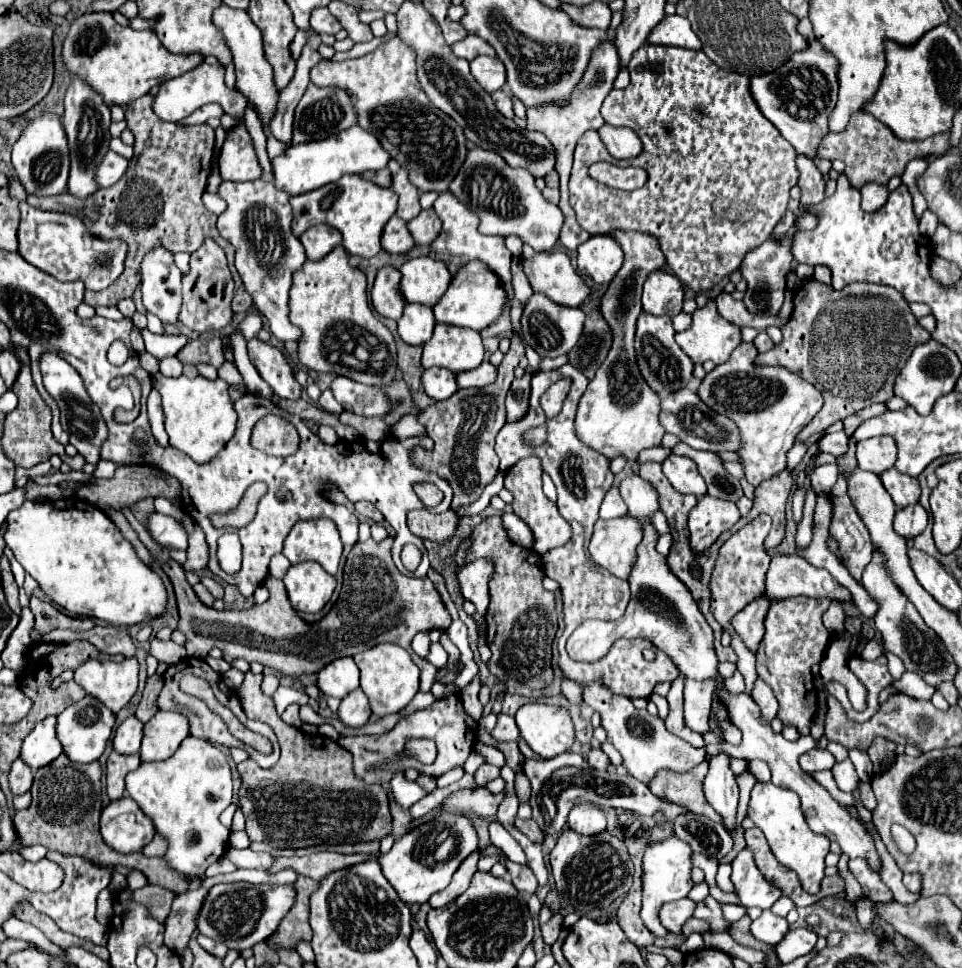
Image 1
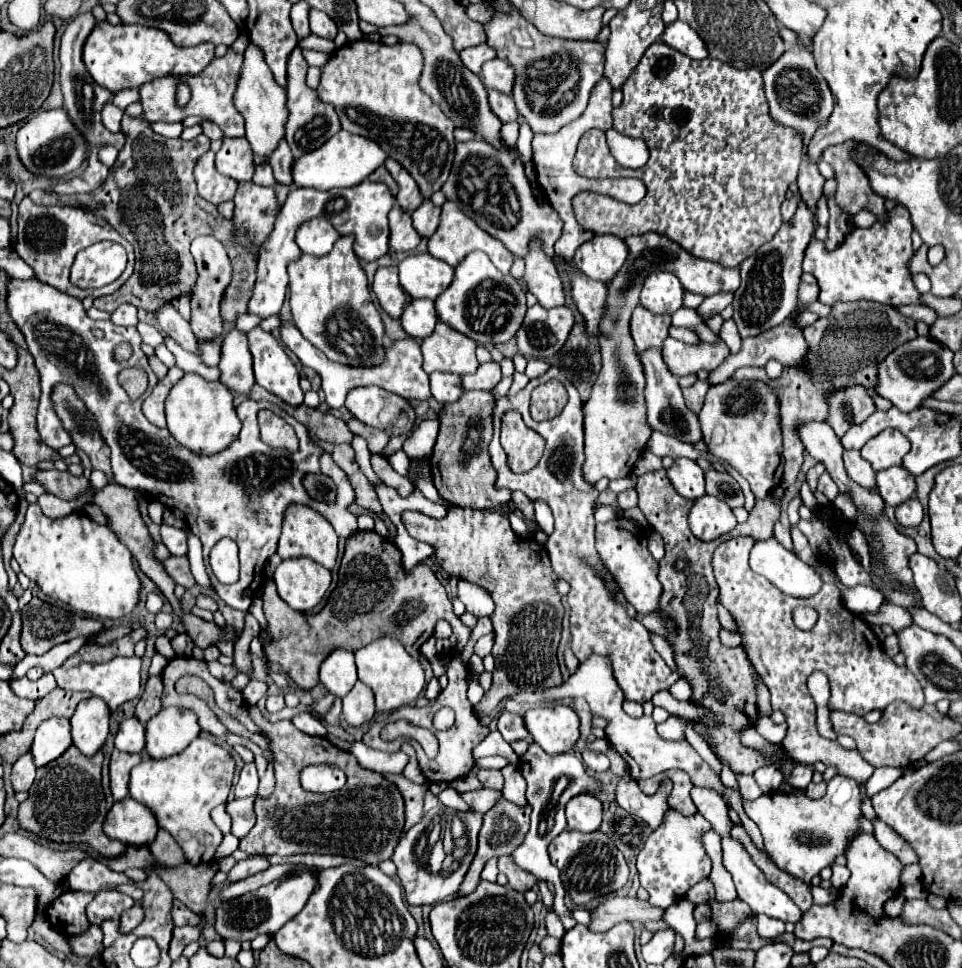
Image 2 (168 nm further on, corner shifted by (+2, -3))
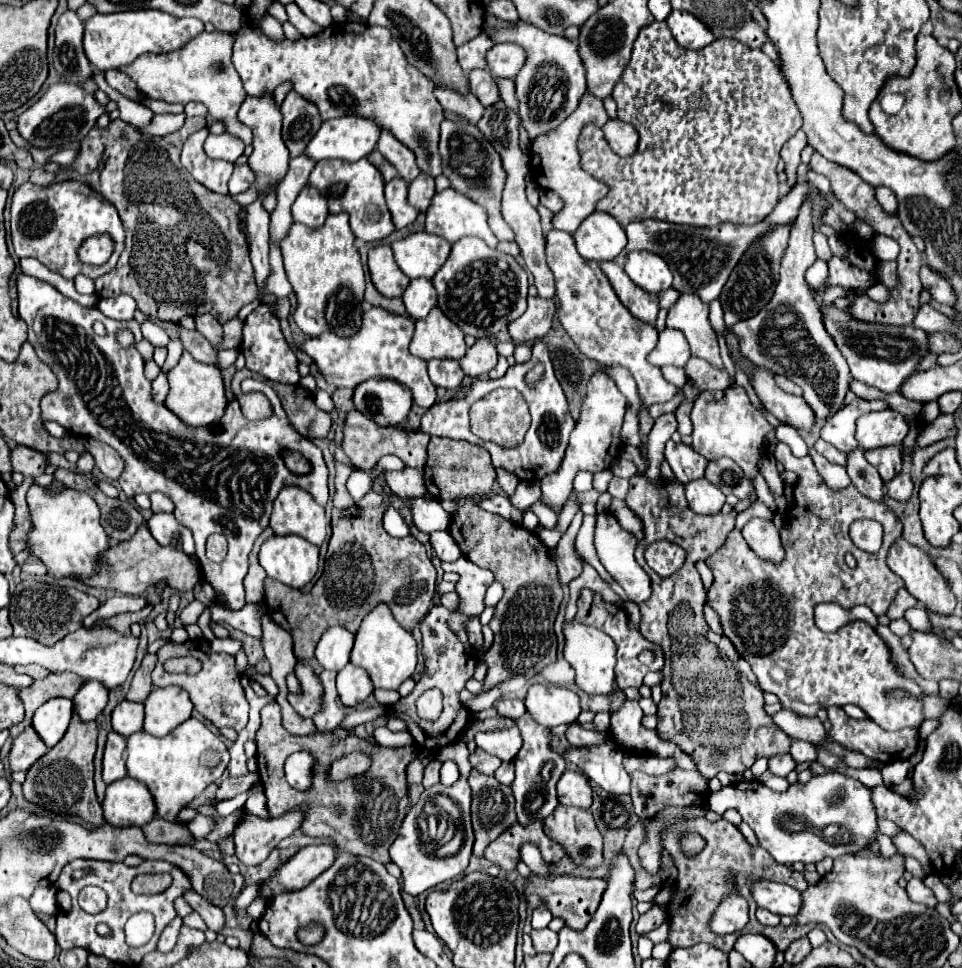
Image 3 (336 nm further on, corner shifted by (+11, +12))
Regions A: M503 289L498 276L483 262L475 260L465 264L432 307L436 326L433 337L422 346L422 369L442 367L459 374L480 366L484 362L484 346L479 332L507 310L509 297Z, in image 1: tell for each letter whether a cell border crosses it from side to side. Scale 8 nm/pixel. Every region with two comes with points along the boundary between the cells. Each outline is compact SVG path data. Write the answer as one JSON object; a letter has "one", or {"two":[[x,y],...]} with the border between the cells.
{"A":{"two":[[436,323],[468,326],[479,331]]}}

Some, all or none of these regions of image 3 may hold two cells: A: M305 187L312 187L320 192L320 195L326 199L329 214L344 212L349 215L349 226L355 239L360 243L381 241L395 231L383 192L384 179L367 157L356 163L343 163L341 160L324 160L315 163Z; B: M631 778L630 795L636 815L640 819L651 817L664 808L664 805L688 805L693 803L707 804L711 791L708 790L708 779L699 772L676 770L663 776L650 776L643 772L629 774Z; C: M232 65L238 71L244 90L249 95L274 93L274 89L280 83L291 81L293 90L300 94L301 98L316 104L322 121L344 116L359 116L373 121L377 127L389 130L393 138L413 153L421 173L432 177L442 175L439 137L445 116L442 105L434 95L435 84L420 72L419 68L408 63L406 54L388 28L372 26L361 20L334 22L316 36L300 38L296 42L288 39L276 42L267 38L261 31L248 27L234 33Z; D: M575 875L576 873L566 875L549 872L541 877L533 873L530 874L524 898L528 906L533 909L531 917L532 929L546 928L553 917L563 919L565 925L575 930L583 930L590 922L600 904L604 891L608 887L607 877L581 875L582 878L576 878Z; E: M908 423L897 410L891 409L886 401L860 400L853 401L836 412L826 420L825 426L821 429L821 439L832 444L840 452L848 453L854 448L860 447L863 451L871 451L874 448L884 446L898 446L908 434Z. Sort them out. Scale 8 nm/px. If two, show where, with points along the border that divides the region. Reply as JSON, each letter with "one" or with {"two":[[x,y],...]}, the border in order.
{"A":"one","B":"one","C":"one","D":{"two":[[533,909],[542,900],[552,917]]},"E":{"two":[[890,409],[866,412],[855,422],[854,439],[859,446]]}}

